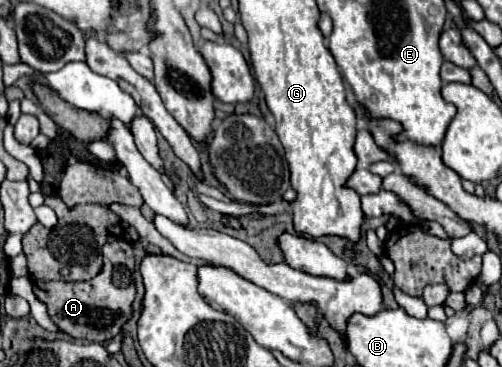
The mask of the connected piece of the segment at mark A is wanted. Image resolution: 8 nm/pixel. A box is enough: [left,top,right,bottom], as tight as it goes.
[33,253,137,343]

